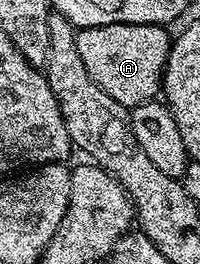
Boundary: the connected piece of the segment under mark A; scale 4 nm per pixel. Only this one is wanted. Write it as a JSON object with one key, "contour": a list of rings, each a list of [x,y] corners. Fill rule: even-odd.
{"contour":[[[113,23],[101,27],[79,29],[75,35],[77,51],[81,55],[93,83],[117,99],[117,103],[134,107],[160,96],[165,63],[173,40],[172,34],[162,25],[134,25],[133,23]]]}

